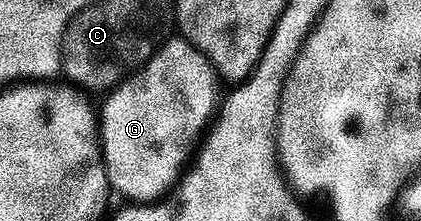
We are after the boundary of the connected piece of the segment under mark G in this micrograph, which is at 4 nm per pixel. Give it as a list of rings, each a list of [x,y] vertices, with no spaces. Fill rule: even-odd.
[[[174,37],[132,78],[125,79],[108,96],[103,110],[101,106],[101,149],[110,189],[114,193],[116,190],[117,193],[124,194],[127,200],[135,204],[151,204],[162,199],[180,181],[201,135],[208,129],[217,110],[217,75],[211,62],[186,38]]]

